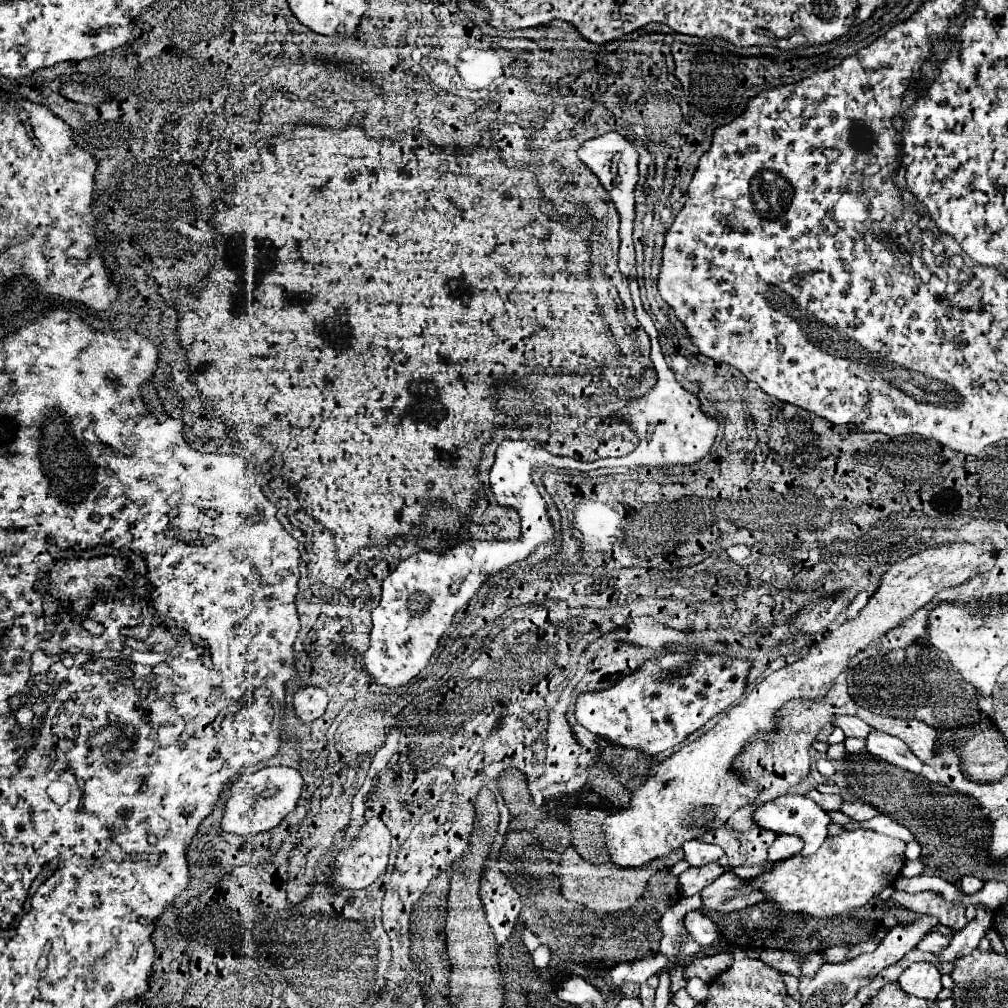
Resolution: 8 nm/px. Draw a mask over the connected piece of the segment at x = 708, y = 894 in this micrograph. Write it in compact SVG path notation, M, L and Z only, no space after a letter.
M726 871L714 883L710 883L708 887L704 887L700 891L702 909L698 909L698 911L700 913L704 913L704 911L732 913L732 911L740 911L744 907L750 907L750 905L760 903L760 901L766 899L766 895L762 891L754 891L750 895L734 895L734 897L730 897L728 891L742 887L742 883L744 883L744 879L736 877L732 871Z

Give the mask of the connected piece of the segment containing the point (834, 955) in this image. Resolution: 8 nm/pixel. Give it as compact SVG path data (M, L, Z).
M840 945L840 947L830 947L828 951L824 951L824 959L830 961L830 963L840 963L840 961L846 961L846 951L848 951L848 945Z

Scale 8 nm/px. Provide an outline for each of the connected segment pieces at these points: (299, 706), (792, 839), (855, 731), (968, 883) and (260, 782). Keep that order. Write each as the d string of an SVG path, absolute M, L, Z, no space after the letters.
M304 685L300 687L294 697L292 696L292 709L294 715L302 721L302 723L312 723L316 719L320 719L326 711L328 705L328 695L324 689L314 687L314 685Z
M778 835L776 841L768 847L768 861L784 861L792 855L798 855L802 851L804 843L796 835Z
M836 715L836 717L832 719L832 725L834 725L834 727L840 727L846 737L860 737L860 739L866 739L866 735L870 733L870 725L864 723L862 719L858 719L858 717Z
M964 877L964 879L962 879L962 891L964 891L966 895L978 893L982 887L984 887L984 881L980 881L980 879L976 879L976 877Z
M264 767L242 775L230 789L222 815L222 829L238 835L256 835L276 827L290 811L294 811L302 793L302 777L290 767Z

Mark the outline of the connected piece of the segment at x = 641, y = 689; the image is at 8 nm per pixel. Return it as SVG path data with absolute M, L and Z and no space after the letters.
M702 649L668 653L668 655L662 655L660 659L658 657L648 659L632 675L622 677L608 689L582 693L576 699L574 717L584 729L606 739L614 747L634 749L634 751L642 751L646 755L658 757L662 751L680 745L690 733L704 727L714 715L732 707L746 691L746 685L748 685L746 677L748 677L750 667L752 667L752 663L746 659L734 659L734 657L724 657L718 653L706 653Z

